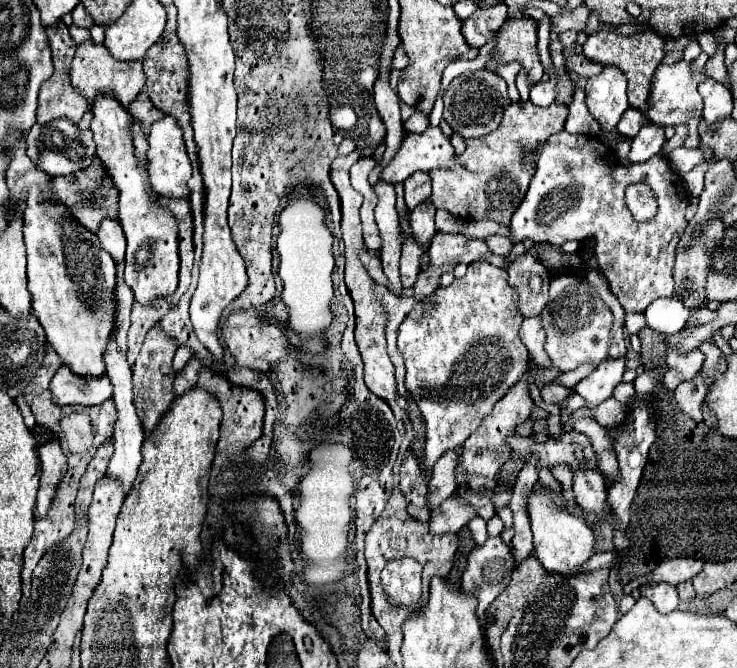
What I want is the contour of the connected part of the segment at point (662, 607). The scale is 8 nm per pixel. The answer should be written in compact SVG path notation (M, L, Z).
M642 585L640 593L644 597L648 597L662 614L672 613L680 603L676 587L672 587L672 585Z

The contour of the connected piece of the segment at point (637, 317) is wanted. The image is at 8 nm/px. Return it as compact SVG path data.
M626 313L626 333L628 335L638 335L646 327L644 313Z

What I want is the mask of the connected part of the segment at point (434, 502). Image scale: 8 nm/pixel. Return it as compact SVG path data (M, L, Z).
M448 451L444 453L432 471L430 483L428 483L428 509L436 509L440 503L444 503L448 497L452 497L458 489L456 485L456 477L454 477L454 469L458 463L458 453L456 451Z

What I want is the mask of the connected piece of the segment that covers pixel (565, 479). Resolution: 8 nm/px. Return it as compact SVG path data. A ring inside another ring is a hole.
M565 465L556 466L552 470L552 474L556 480L558 480L562 487L563 491L571 492L573 485L573 474L570 469Z

